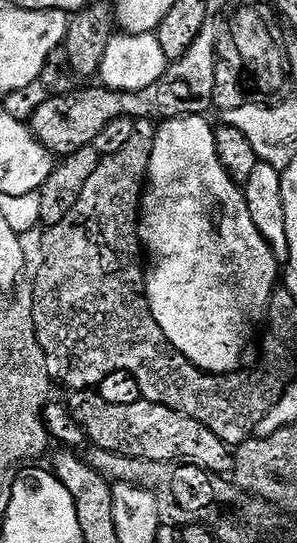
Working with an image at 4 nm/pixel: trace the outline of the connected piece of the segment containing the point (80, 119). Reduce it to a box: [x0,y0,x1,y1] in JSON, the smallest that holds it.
[28,22,219,157]

